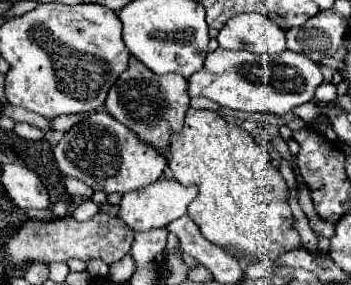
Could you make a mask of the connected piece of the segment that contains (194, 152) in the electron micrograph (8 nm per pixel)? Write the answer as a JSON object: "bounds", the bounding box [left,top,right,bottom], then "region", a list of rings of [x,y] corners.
{"bounds":[168,109,302,265],"region":[[[188,109],[184,129],[172,139],[168,167],[184,187],[198,189],[196,199],[188,205],[188,215],[204,239],[244,265],[276,259],[282,251],[302,245],[300,233],[292,227],[286,181],[270,165],[266,151],[246,131],[228,125],[220,113]]]}

